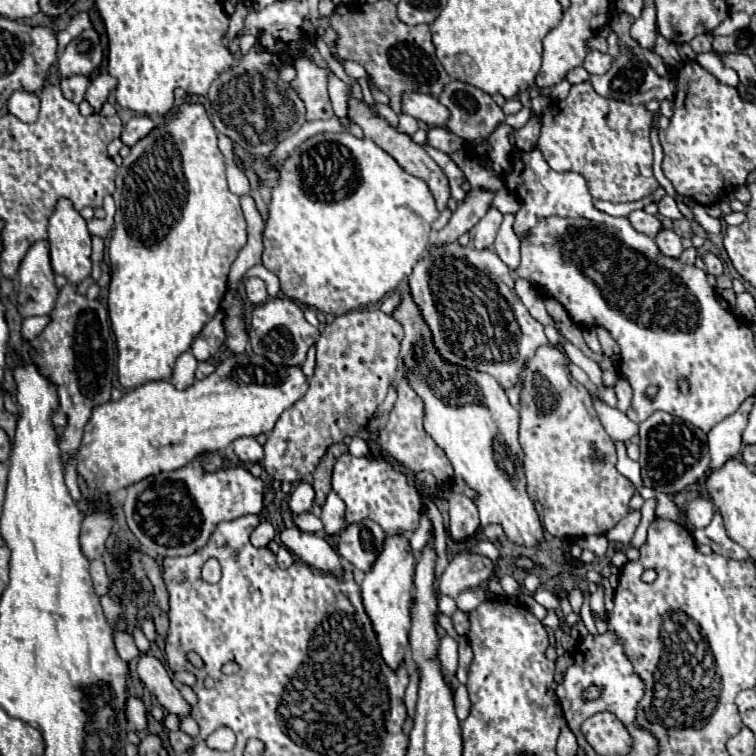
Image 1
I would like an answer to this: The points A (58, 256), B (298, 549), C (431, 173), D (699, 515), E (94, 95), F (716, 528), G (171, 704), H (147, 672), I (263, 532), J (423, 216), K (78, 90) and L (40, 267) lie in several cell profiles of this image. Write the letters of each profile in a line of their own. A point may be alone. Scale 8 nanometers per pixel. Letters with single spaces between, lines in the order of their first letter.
A
B
C
D
E
F
G H
I
J
K
L

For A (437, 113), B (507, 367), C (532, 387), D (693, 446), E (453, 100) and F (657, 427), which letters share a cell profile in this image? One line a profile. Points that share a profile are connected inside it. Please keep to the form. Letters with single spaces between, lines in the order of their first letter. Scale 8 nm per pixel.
A
B
C
D F
E

